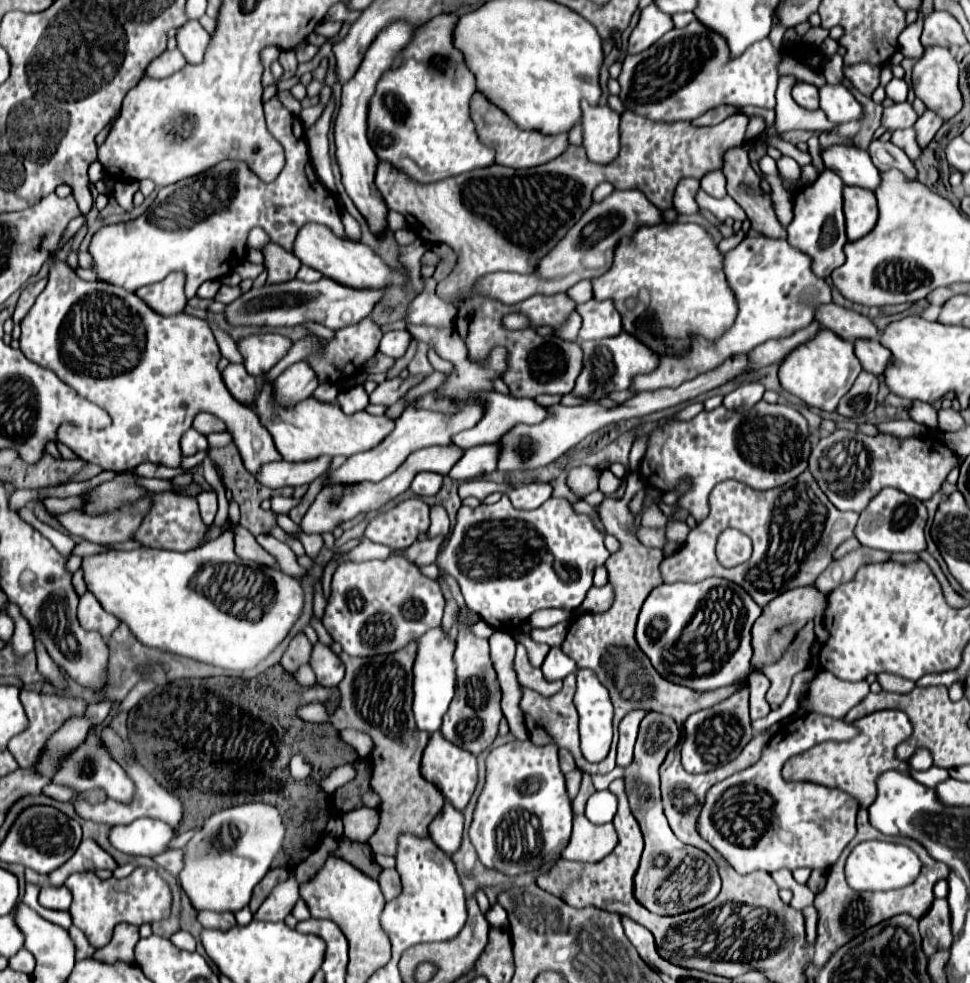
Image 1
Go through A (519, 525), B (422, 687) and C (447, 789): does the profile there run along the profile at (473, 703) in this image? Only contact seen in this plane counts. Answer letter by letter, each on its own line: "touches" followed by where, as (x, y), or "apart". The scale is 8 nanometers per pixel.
A: touches (470, 609)
B: touches (454, 683)
C: touches (458, 745)

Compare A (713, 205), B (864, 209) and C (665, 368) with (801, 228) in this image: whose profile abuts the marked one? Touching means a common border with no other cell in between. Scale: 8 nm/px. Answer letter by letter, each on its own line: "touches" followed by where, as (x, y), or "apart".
A: apart
B: touches (843, 213)
C: touches (805, 255)

